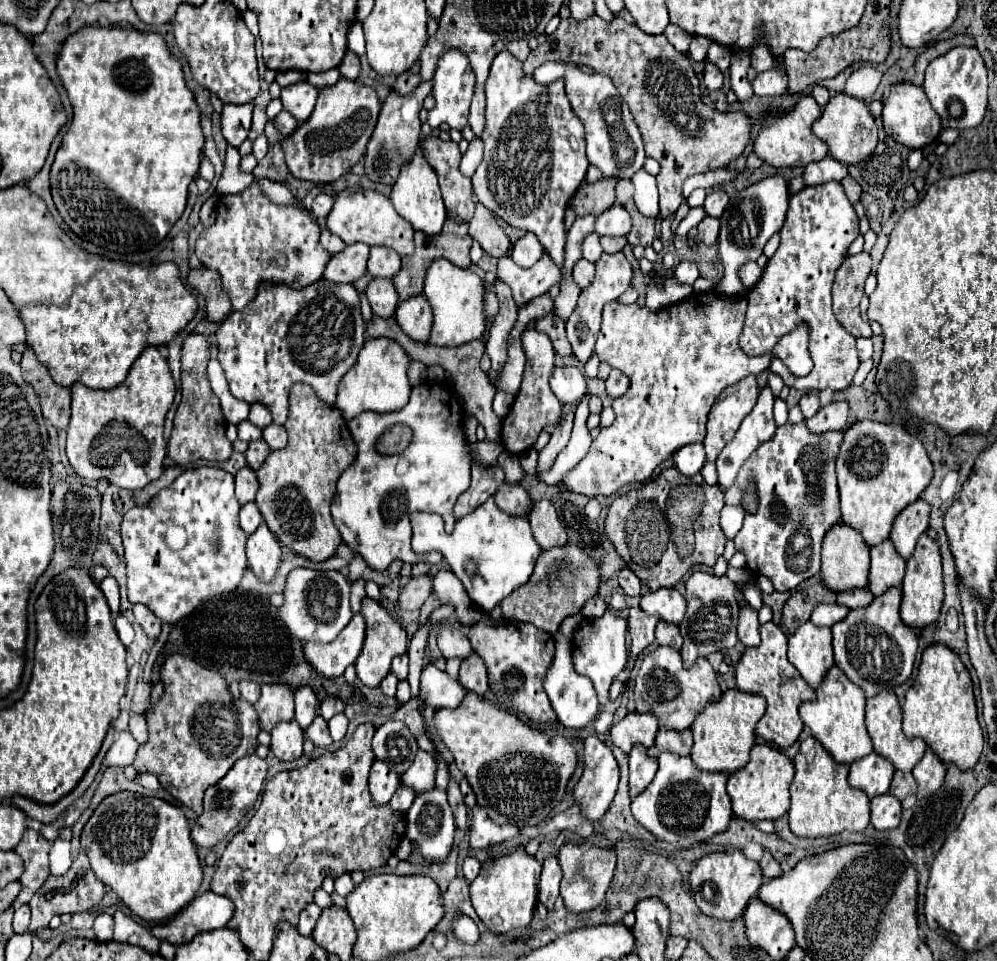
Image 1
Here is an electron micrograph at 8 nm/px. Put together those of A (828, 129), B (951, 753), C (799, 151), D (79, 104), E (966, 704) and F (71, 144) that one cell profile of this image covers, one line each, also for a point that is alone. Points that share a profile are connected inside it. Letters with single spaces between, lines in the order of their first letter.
A
B E
C
D F

